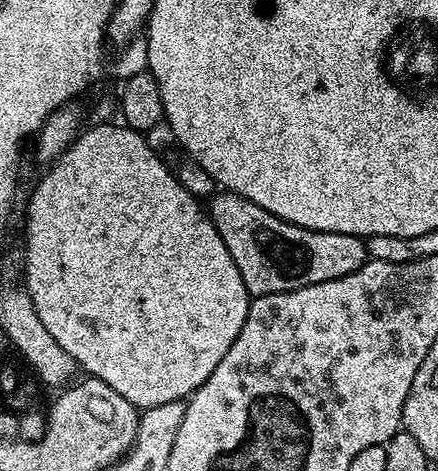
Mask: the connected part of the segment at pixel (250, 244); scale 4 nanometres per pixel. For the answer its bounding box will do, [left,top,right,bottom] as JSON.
[207,191,370,298]

